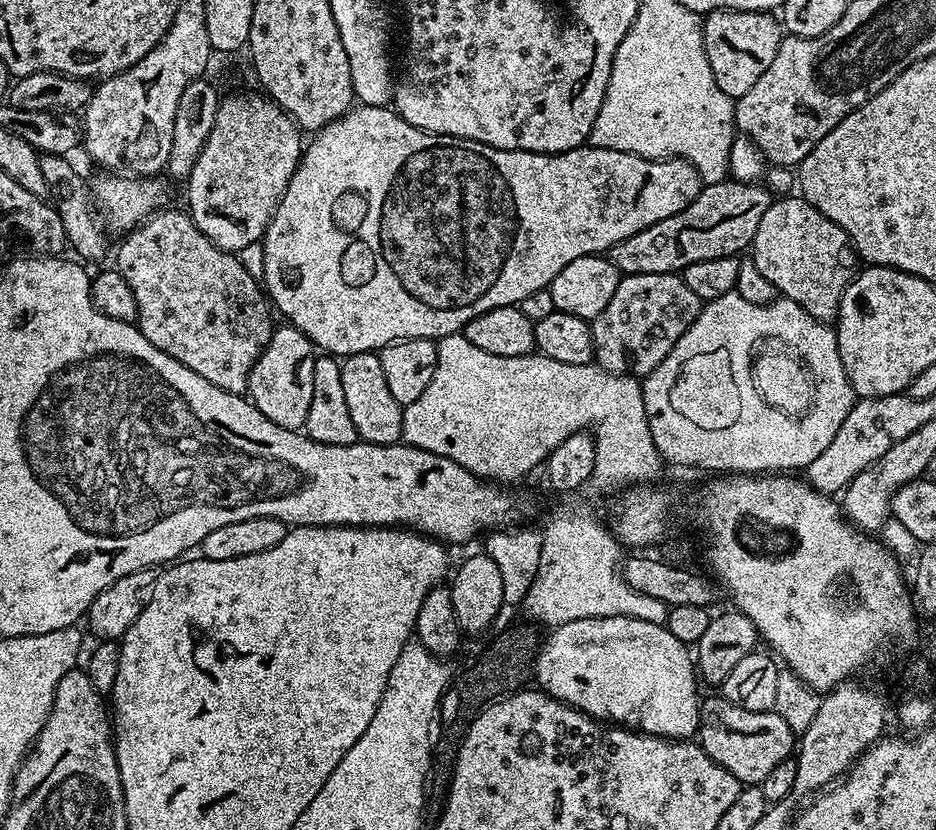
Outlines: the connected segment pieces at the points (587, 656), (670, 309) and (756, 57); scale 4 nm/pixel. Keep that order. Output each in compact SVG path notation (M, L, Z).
M607 616L606 618L578 618L574 622L560 624L547 634L549 636L545 635L543 637L536 653L536 663L534 665L534 680L535 683L540 683L537 684L539 691L554 697L555 700L561 700L563 704L578 709L579 712L584 713L585 716L591 716L597 722L611 722L613 725L623 726L637 732L645 732L651 736L663 736L666 740L687 740L699 733L702 696L696 693L698 673L694 663L694 656L689 645L678 642L678 638L674 638L674 634L670 634L667 626L628 616Z
M674 272L621 275L618 290L614 290L602 314L590 321L595 363L619 376L649 376L674 350L678 338L698 318L701 307L702 301L686 286L683 275Z
M721 10L709 12L703 17L704 45L710 70L714 70L714 82L722 94L738 98L762 78L765 70L770 70L774 54L784 41L786 32L779 19L772 12L733 12Z

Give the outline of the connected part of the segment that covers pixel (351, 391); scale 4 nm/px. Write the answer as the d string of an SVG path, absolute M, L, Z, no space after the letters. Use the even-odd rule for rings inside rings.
M359 352L343 357L342 387L346 406L350 409L350 422L354 422L357 437L366 444L399 444L402 440L401 404L390 394L386 386L386 374L382 374L382 362L376 352Z

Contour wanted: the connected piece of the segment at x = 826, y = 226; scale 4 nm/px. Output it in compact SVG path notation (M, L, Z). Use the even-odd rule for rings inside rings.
M796 194L786 197L785 200L773 199L766 214L762 214L762 222L758 222L758 230L750 245L750 258L783 299L798 302L798 306L802 306L806 314L825 322L835 321L840 312L842 294L858 272L856 250L847 234L808 200Z

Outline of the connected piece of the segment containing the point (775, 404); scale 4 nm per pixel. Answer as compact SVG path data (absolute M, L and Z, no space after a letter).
M778 334L756 338L750 344L748 352L748 379L761 404L768 404L772 410L778 408L780 412L788 412L798 422L812 416L820 380L817 380L816 374L812 371L811 360L800 352L794 340L789 342Z

